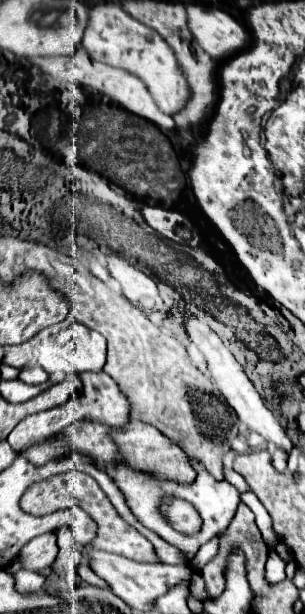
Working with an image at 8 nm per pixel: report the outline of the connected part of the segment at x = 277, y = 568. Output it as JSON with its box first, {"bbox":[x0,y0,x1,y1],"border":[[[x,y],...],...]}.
{"bbox":[266,550,286,582],"border":[[[276,550],[270,552],[268,556],[268,564],[266,564],[266,572],[268,572],[268,582],[280,582],[286,578],[286,572],[284,572],[284,566],[286,562],[280,558],[280,554]]]}

